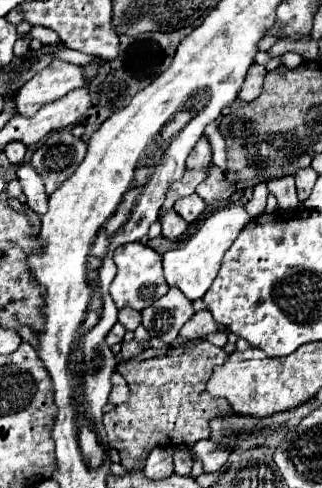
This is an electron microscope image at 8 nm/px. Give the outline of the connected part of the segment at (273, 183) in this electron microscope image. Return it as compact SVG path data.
M293 175L271 179L267 183L267 187L277 197L279 209L295 209L299 205L299 199L297 199L297 193L295 193L295 179L293 179Z

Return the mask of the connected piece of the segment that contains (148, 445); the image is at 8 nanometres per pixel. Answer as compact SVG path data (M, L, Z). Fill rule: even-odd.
M201 341L190 349L148 348L133 359L117 363L117 371L129 385L129 399L103 415L103 427L109 447L121 453L125 469L135 469L157 445L191 447L201 439L209 439L209 421L233 413L227 399L211 397L205 389L213 367L225 363L227 357L221 347Z

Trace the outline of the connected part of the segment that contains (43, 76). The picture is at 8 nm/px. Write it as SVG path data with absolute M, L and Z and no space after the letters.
M53 61L21 87L15 97L17 113L35 115L43 105L85 85L87 79L83 75L83 67L65 61Z

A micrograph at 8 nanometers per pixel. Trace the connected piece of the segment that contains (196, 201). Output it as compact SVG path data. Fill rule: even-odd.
M193 193L193 195L189 195L189 197L181 197L177 203L175 203L175 213L179 213L187 223L193 223L193 221L197 221L201 215L203 215L203 211L205 211L205 201L197 195L197 193Z

